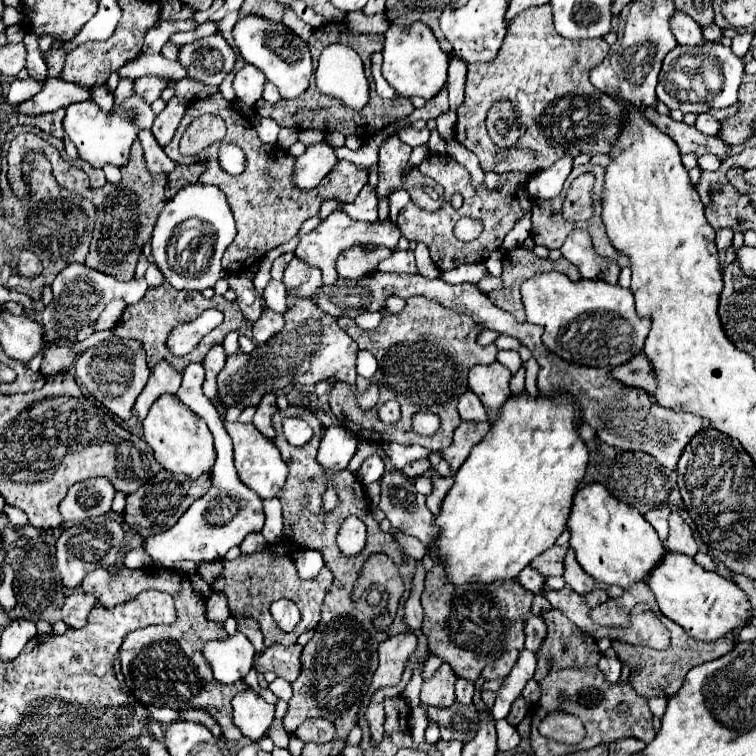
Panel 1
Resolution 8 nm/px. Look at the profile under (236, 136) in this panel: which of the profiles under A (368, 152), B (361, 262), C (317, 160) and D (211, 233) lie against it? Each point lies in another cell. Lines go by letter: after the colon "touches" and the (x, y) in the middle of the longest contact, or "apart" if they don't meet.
A: touches (354, 163)
B: apart
C: touches (311, 188)
D: touches (233, 217)

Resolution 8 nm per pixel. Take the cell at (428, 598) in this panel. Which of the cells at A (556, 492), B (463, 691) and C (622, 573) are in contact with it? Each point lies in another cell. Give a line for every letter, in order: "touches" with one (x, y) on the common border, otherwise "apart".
A: touches (470, 581)
B: touches (465, 679)
C: apart

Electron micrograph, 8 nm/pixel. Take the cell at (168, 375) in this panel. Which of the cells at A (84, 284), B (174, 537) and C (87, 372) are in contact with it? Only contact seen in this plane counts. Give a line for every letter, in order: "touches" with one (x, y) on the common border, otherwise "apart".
A: apart
B: touches (179, 384)
C: touches (141, 392)

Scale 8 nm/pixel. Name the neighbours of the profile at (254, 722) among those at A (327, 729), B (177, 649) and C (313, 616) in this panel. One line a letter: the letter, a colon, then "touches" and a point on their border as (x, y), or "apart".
A: apart
B: touches (232, 711)
C: apart

